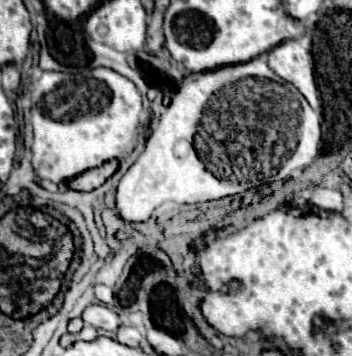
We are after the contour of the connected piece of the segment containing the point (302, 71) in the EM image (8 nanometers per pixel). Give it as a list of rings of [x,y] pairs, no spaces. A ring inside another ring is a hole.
[[[294,39],[282,41],[274,49],[270,49],[268,67],[284,81],[296,85],[296,89],[308,99],[312,109],[322,113],[322,103],[318,99],[318,91],[314,83],[312,55],[304,47],[300,47],[298,41]]]

